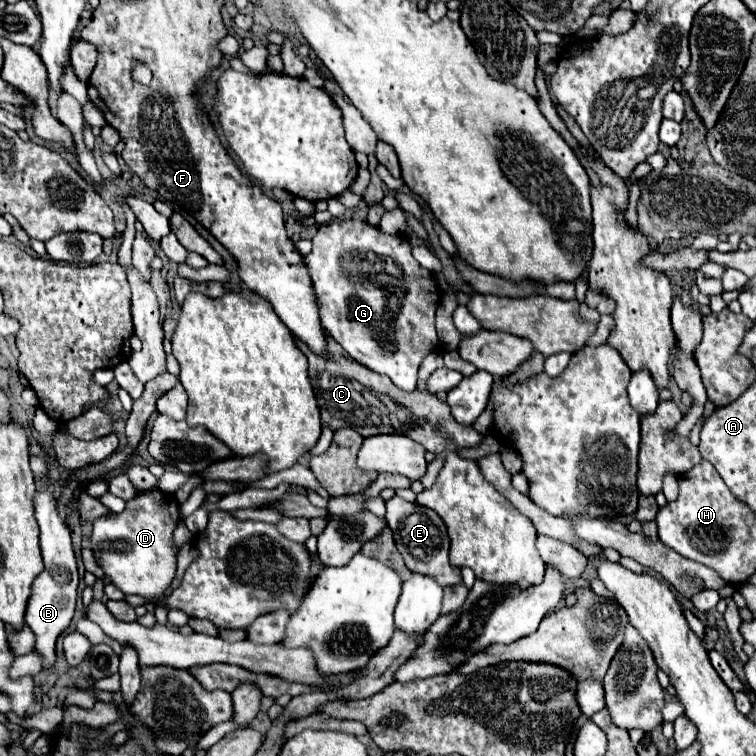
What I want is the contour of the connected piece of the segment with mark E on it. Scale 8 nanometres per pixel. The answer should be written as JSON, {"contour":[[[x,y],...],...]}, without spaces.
{"contour":[[[394,496],[386,502],[386,522],[394,534],[394,542],[408,566],[410,572],[414,574],[422,574],[422,576],[430,576],[434,578],[442,588],[446,586],[456,586],[462,582],[460,572],[452,572],[452,566],[448,562],[448,534],[446,534],[446,526],[442,522],[442,518],[430,510],[422,510],[418,504],[408,506],[406,500],[402,500],[400,496]]]}

